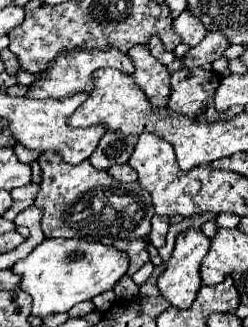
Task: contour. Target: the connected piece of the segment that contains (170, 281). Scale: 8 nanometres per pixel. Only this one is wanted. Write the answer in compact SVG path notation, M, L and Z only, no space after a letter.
M188 229L184 233L180 233L176 237L176 247L168 259L168 265L166 265L166 271L162 271L162 275L156 279L156 287L160 291L160 295L170 301L172 307L176 309L188 309L202 285L200 281L200 263L202 259L206 257L208 253L208 247L210 247L210 239L204 237L202 231L198 229Z

